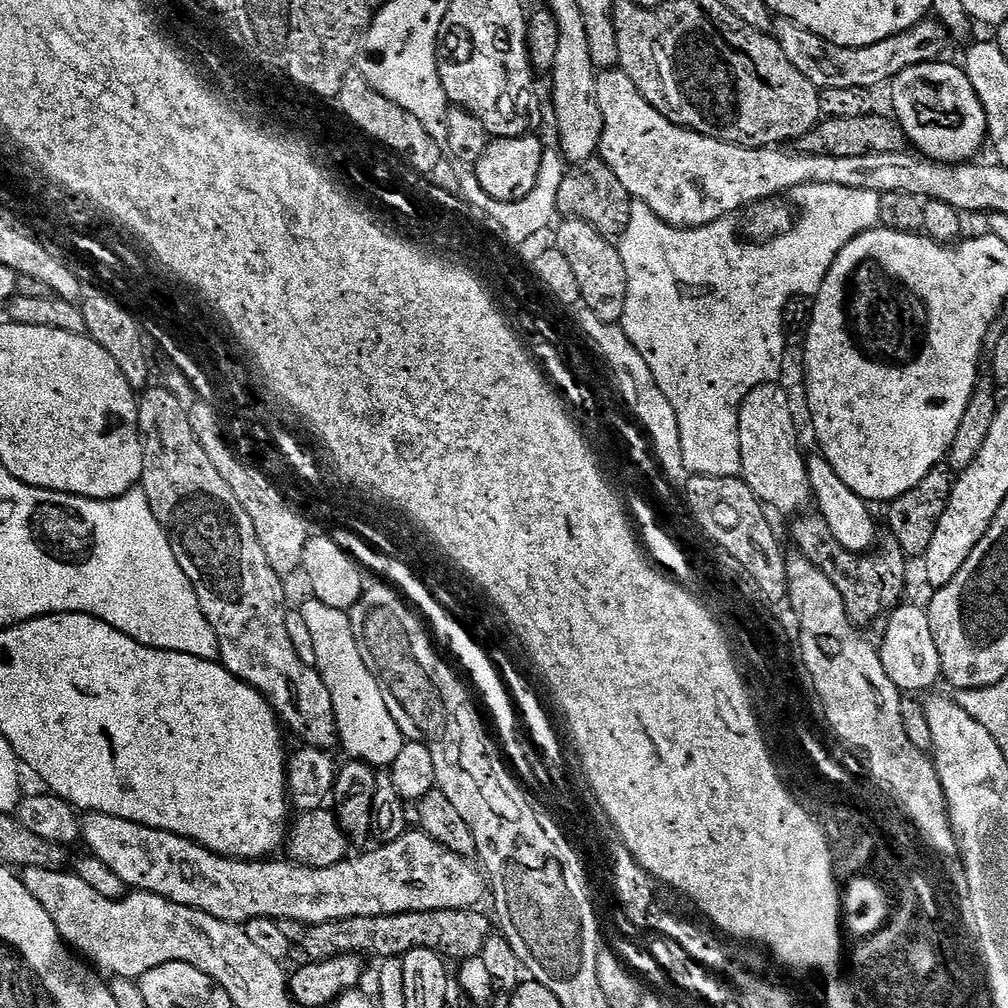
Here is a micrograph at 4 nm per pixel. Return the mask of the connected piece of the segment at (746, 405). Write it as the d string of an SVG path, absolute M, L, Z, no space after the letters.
M776 382L758 386L744 401L742 401L742 403L740 403L740 417L738 418L738 438L740 439L740 449L742 450L742 466L740 467L740 470L744 483L750 486L750 490L758 499L760 499L760 503L771 509L773 513L776 511L798 512L794 514L800 514L805 511L803 508L806 507L808 503L810 505L813 503L814 489L812 486L812 480L808 477L808 465L806 463L805 453L800 453L800 436L798 433L796 433L796 420L794 417L792 417L792 404L790 401L788 401L787 394L779 388L780 386L781 385Z

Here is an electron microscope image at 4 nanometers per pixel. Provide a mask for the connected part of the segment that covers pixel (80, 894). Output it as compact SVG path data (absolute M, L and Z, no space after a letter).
M25 868L22 872L22 879L26 886L26 890L30 890L30 894L34 894L34 898L41 904L41 906L43 906L46 910L46 914L50 914L54 926L60 931L61 941L68 946L73 944L73 946L77 948L75 951L79 953L85 961L93 960L93 962L88 962L95 965L101 973L113 972L114 975L121 976L124 980L132 980L132 982L136 982L139 981L141 976L146 975L148 971L154 970L155 967L162 966L164 963L189 963L190 966L197 967L202 973L209 975L213 982L223 987L225 991L229 992L229 990L236 990L236 940L238 940L238 936L204 936L204 918L206 918L206 913L202 910L175 904L153 892L138 892L132 890L129 891L127 895L121 897L120 900L104 898L98 890L94 890L94 887L88 886L82 878L68 870L55 872L54 870L46 870L45 868Z

